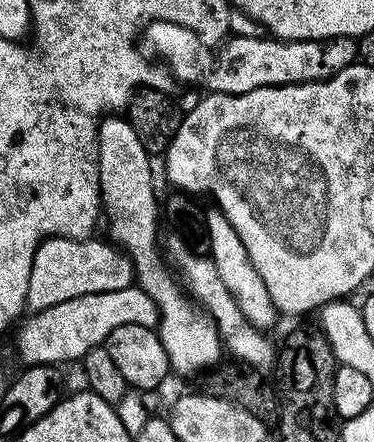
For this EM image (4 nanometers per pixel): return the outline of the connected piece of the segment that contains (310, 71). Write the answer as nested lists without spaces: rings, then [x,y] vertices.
[[[155,20],[147,25],[146,36],[147,32],[153,50],[165,60],[163,63],[167,71],[177,81],[201,84],[208,92],[246,94],[266,86],[290,86],[329,80],[338,74],[338,70],[358,60],[358,44],[350,36],[338,36],[334,40],[263,40],[260,34],[236,34],[236,37],[233,35],[219,45],[221,48],[217,56],[211,56],[206,49],[195,44],[197,41],[187,28],[177,24]]]

